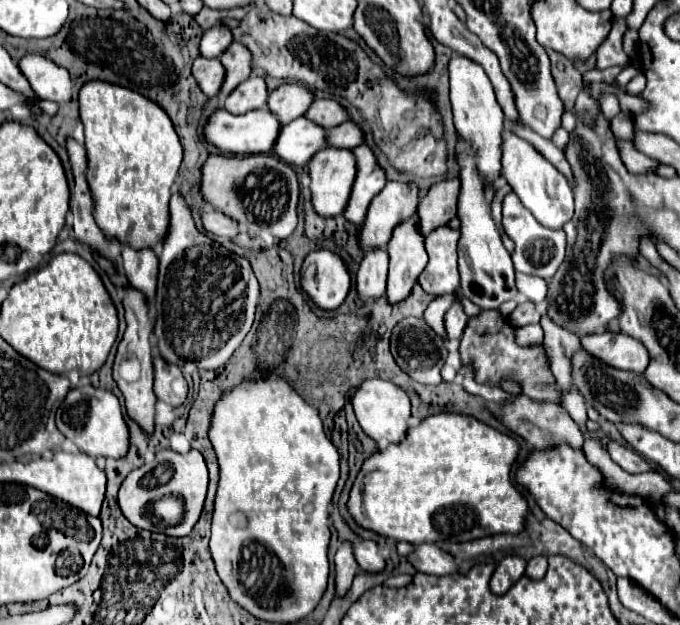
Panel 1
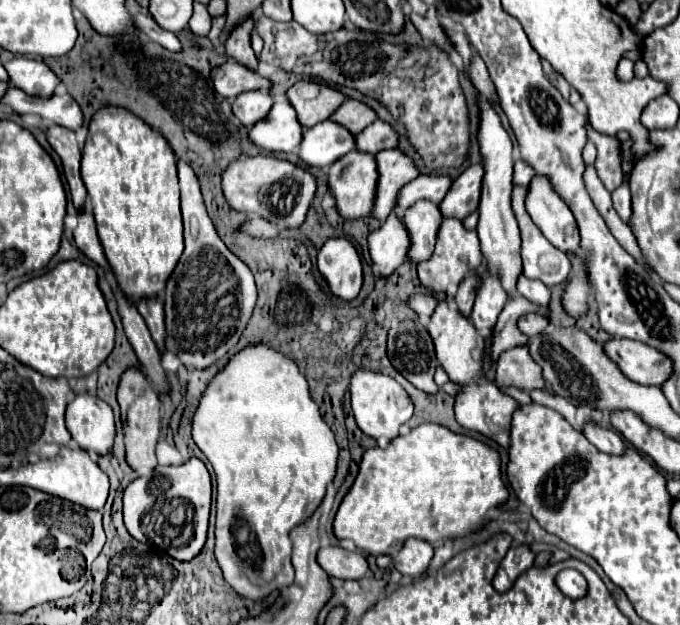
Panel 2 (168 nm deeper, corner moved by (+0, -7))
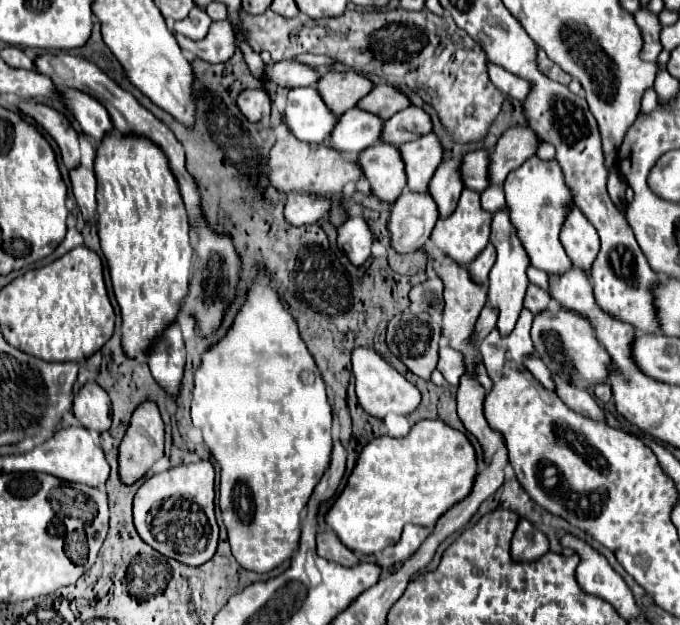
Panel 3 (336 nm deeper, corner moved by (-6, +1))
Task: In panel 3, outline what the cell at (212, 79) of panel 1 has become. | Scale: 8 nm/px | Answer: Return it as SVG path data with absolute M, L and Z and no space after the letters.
M281 61L281 63L271 63L265 67L265 73L269 81L273 81L271 87L307 87L307 85L317 85L321 79L321 73L309 65L303 65L299 61Z

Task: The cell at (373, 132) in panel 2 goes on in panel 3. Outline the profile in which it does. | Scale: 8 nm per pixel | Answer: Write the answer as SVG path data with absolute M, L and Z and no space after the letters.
M411 105L393 115L389 121L385 121L383 141L391 145L403 145L427 135L431 129L433 129L431 117L421 107Z

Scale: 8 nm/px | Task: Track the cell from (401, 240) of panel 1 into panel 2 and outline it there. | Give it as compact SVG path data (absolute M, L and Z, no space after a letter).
M419 201L411 209L405 211L403 223L405 223L405 229L409 233L409 241L411 241L405 261L419 265L419 263L427 261L433 253L435 233L441 225L439 209L431 201Z

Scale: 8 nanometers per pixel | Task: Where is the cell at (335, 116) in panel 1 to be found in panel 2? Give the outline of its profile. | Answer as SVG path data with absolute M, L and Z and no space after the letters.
M345 99L343 105L337 111L331 113L329 119L339 123L339 125L343 125L345 129L349 129L349 133L357 135L367 125L371 125L377 119L377 115L365 103L359 103L359 101L353 101L353 99Z

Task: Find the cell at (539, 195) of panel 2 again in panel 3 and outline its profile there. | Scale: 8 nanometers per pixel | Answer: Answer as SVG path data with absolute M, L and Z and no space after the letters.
M571 209L565 221L565 229L561 229L561 243L575 269L591 269L599 253L599 237L595 227L579 209Z

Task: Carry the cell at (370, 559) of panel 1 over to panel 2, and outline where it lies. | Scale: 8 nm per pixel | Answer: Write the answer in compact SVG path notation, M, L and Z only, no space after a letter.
M323 547L319 549L317 563L331 575L339 579L361 579L369 571L367 557L361 551L347 551L343 547Z

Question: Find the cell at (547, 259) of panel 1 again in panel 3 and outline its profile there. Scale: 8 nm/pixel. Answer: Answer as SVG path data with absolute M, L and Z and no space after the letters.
M531 157L519 169L507 175L503 187L509 219L521 245L525 245L531 265L545 273L565 273L565 269L571 269L571 261L559 241L559 231L573 205L573 191L567 187L559 163L555 159L543 161L539 157Z

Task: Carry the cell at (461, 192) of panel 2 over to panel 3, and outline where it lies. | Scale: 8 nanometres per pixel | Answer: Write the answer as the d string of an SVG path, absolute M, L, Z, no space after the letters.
M509 127L501 135L497 147L491 151L491 183L503 183L509 171L517 169L521 163L525 163L529 157L537 153L539 143L539 135L531 127Z

